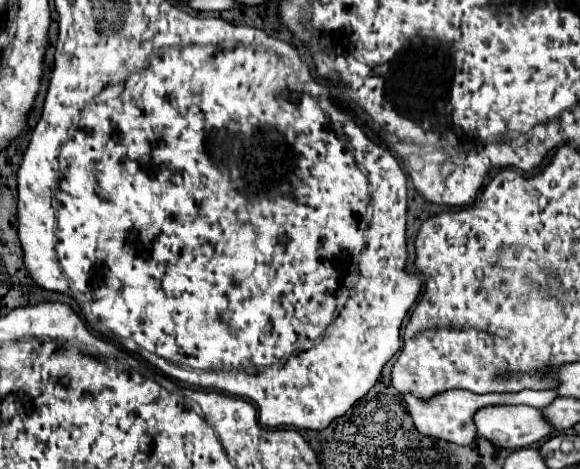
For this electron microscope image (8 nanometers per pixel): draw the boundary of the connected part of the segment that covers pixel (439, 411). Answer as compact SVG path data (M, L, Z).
M448 389L444 393L436 393L430 399L418 399L414 393L404 393L402 395L408 413L416 425L416 429L422 435L430 435L436 439L452 441L456 445L470 445L476 439L476 427L472 423L472 415L486 405L532 405L536 409L542 409L544 405L550 405L556 399L556 393L552 391L518 391L518 393L472 393L464 389Z

